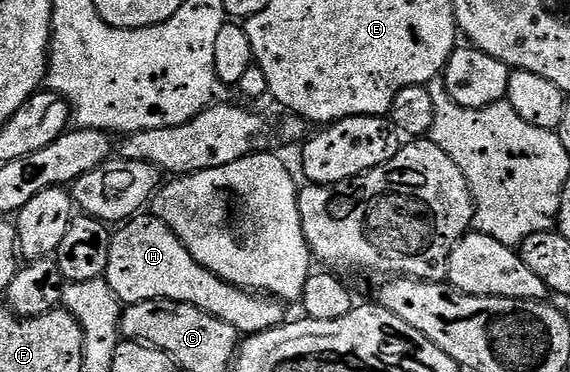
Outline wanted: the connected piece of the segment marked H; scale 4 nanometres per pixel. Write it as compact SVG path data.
M135 216L110 239L106 283L123 304L167 298L184 304L192 304L224 324L232 324L239 335L263 334L287 321L287 303L265 292L243 290L220 276L208 272L184 248L184 244L157 216Z

